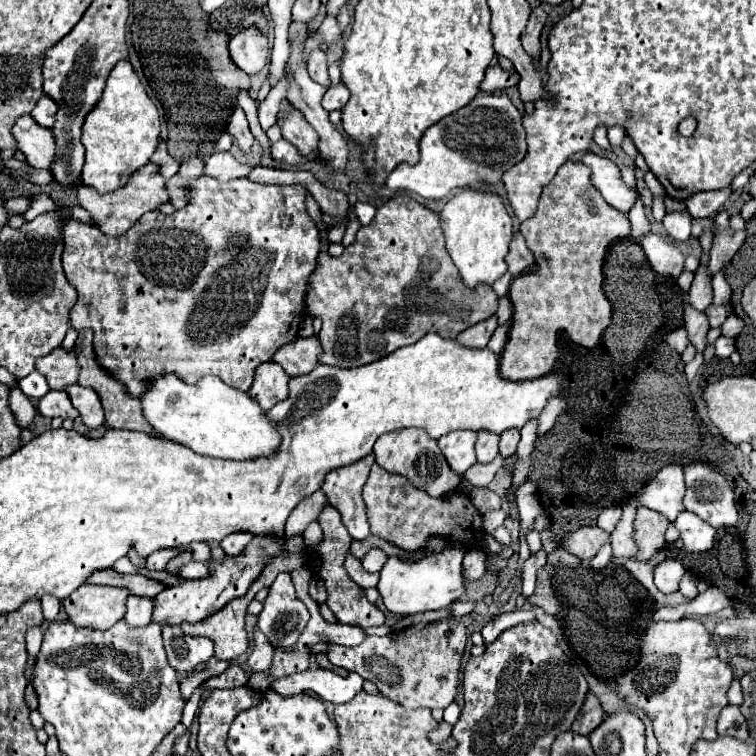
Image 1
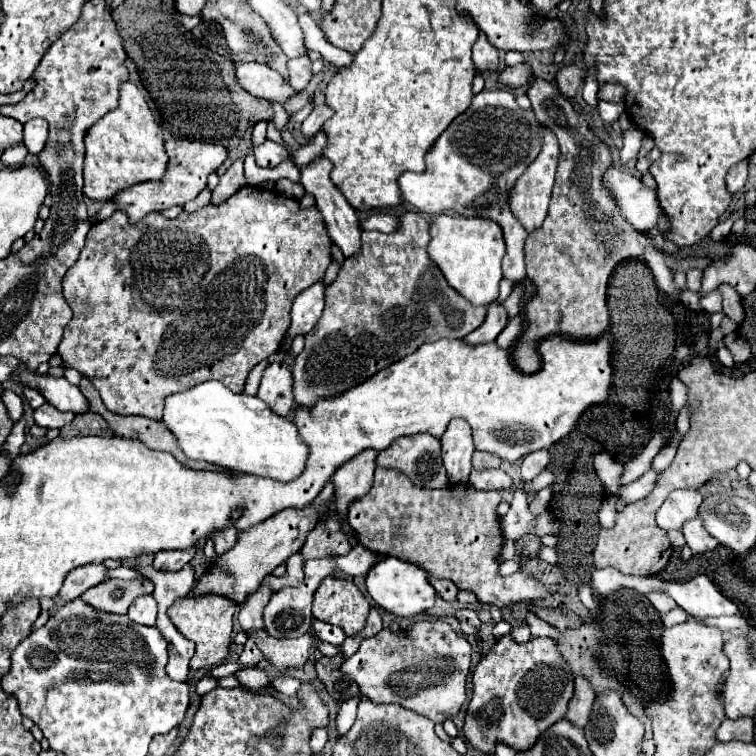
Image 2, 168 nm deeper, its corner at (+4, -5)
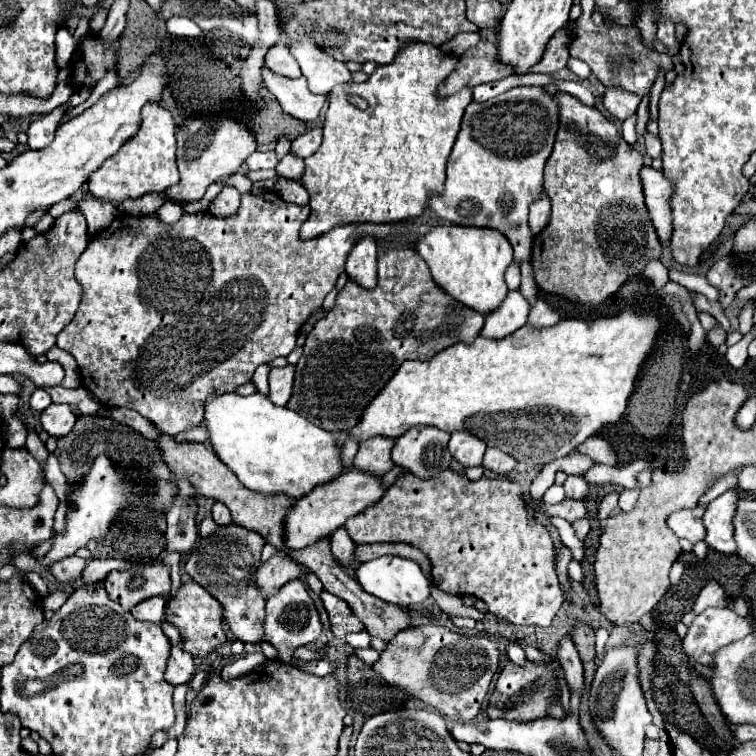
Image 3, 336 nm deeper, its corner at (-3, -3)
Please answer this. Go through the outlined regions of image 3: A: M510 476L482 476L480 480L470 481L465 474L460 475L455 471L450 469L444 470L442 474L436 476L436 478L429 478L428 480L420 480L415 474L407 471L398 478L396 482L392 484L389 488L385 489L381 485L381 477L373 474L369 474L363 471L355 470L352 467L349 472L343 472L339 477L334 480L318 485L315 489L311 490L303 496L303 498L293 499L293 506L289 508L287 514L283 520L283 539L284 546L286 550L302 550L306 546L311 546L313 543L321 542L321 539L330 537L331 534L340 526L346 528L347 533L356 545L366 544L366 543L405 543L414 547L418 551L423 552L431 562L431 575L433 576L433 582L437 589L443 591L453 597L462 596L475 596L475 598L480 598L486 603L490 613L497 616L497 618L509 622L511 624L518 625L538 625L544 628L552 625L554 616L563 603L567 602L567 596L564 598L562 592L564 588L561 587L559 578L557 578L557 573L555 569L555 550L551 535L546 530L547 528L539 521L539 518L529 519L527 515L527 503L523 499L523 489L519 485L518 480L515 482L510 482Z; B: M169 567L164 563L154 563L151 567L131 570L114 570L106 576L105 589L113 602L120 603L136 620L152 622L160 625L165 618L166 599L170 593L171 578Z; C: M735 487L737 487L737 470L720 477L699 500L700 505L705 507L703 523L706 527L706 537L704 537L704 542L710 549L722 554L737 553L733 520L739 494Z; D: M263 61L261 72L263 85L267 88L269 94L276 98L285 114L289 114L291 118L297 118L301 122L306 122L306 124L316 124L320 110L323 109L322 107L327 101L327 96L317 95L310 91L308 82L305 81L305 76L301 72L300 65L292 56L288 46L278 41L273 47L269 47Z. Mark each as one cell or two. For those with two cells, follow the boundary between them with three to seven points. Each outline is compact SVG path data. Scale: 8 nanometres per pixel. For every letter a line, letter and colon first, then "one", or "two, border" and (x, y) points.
A: two, border (385, 489), (375, 504), (368, 505), (354, 516), (351, 516), (343, 525)
B: two, border (165, 598), (162, 595), (147, 597), (128, 610)
C: two, border (734, 489), (727, 489), (704, 506)
D: two, border (264, 63), (286, 77), (295, 78), (302, 75)

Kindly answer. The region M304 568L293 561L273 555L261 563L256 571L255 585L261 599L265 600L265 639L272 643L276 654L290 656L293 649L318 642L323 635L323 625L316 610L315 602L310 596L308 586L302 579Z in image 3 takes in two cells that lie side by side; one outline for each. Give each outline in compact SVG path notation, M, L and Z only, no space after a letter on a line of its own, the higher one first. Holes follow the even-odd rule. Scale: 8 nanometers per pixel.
M273 555L265 563L261 563L256 571L255 585L261 599L268 599L277 594L287 582L302 578L304 568L293 561L281 556Z
M299 578L287 582L277 594L265 600L265 639L272 643L278 656L286 654L288 657L293 649L318 642L323 635L323 625L310 595L308 586Z

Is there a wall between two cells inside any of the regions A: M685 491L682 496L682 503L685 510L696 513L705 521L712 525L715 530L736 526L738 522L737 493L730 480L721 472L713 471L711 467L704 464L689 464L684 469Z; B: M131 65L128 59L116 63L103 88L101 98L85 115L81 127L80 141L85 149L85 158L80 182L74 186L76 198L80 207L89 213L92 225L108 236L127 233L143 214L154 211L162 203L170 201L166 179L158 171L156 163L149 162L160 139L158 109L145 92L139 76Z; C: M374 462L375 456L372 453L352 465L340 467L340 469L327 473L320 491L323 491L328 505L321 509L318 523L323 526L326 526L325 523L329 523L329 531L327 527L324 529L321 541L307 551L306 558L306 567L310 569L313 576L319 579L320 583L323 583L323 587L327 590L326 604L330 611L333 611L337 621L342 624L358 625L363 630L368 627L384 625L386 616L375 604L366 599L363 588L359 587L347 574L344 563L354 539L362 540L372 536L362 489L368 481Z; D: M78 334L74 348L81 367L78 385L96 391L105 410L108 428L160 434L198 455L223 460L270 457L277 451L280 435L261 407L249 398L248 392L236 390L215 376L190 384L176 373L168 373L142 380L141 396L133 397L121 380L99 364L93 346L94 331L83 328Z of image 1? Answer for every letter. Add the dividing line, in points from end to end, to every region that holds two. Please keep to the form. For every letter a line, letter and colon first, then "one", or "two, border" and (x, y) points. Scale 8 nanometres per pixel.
A: one
B: two, border (148, 162), (139, 167), (124, 183), (110, 192), (101, 194), (92, 187), (80, 182)
C: two, border (328, 504), (338, 512), (344, 527), (353, 539)
D: two, border (139, 398), (142, 416), (156, 433)

